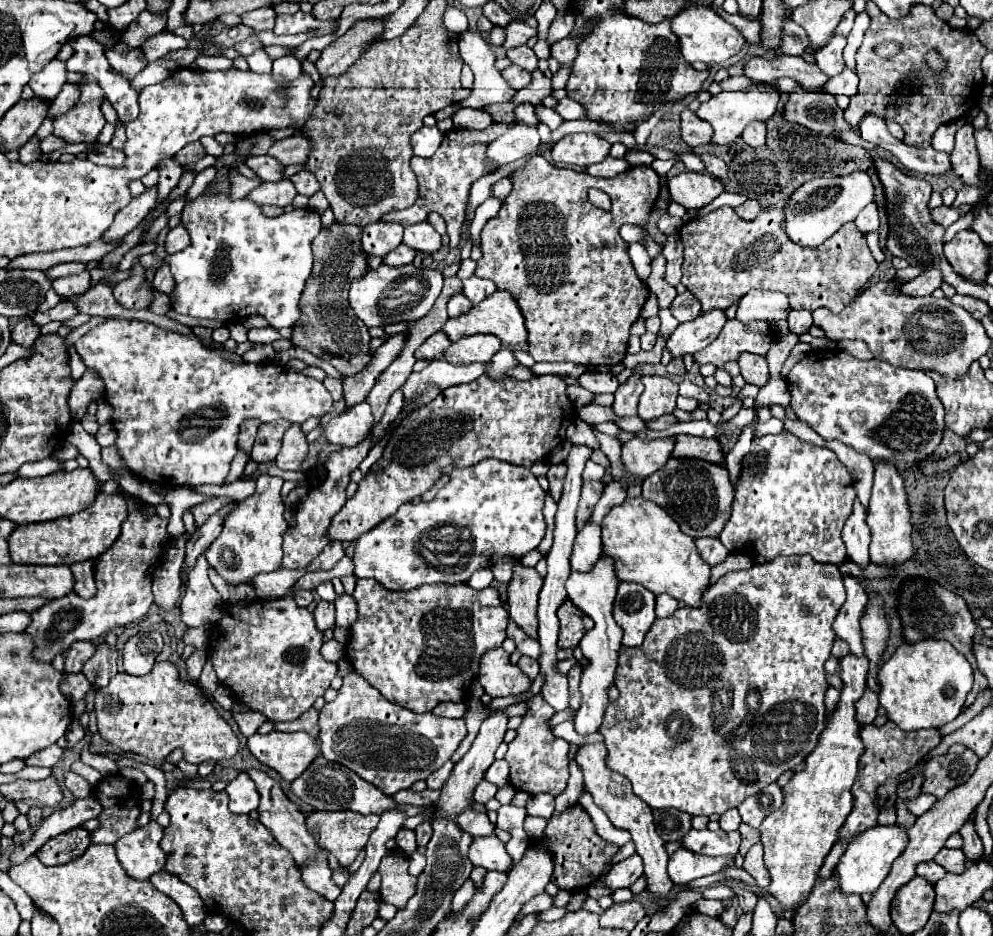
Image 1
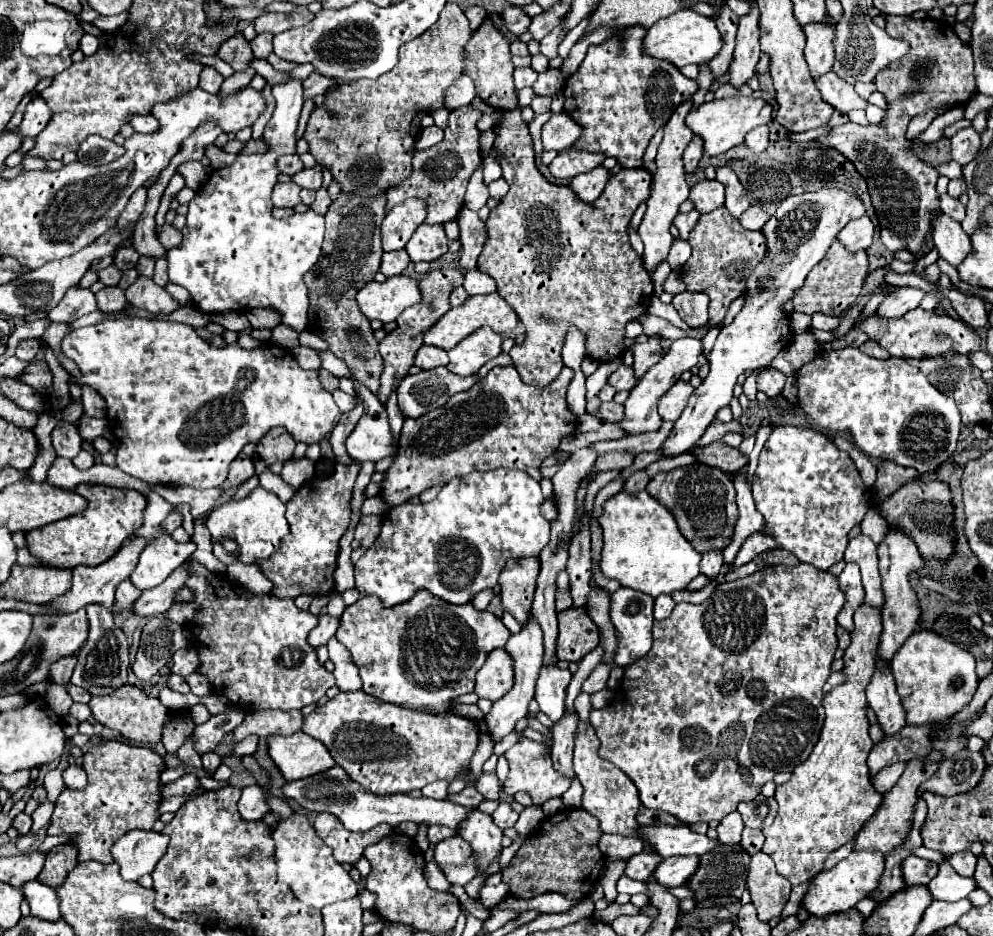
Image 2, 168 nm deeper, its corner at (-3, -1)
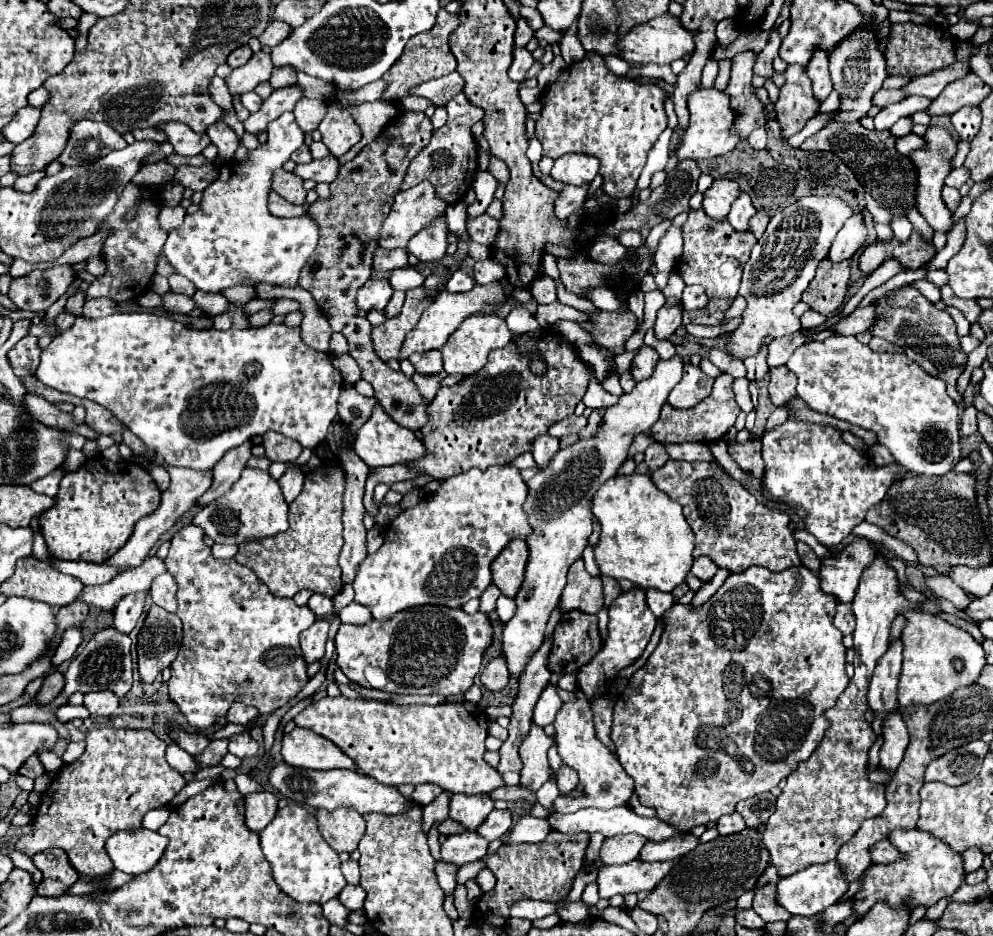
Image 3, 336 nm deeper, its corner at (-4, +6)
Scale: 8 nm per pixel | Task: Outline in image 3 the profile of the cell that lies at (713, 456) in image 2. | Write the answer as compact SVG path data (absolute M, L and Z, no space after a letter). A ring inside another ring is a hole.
M750 440L746 444L730 444L728 452L744 472L752 472L758 480L762 480L764 460L762 460L762 442L760 440L756 440L756 442Z

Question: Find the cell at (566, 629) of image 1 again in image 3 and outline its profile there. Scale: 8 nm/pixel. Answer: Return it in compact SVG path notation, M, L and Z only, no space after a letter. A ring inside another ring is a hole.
M586 612L562 614L548 654L548 670L552 674L574 674L578 668L588 664L594 654L602 648L598 632L598 618Z

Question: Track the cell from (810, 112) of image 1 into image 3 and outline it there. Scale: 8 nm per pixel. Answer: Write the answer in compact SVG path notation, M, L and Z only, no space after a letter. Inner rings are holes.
M796 64L786 70L786 84L780 88L780 98L774 106L776 120L780 124L780 136L788 140L796 132L804 128L804 124L816 116L818 100L812 96L812 82L804 68L796 68Z

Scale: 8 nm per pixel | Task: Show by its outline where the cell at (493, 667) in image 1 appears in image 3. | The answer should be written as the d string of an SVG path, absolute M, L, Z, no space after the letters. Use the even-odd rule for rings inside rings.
M504 658L492 660L492 662L484 668L484 672L480 674L480 680L482 680L484 688L490 690L490 692L498 692L498 690L506 688L506 686L508 686L508 680L510 680L510 672L508 672L508 668L506 668Z

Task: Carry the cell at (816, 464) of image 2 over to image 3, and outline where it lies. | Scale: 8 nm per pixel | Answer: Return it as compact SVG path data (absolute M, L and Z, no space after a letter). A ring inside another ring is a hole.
M786 420L762 436L762 458L766 464L764 486L786 504L806 508L806 530L824 546L840 544L850 530L864 520L864 512L878 504L888 488L908 470L896 462L876 466L874 460L842 440L842 432L834 426L804 420Z

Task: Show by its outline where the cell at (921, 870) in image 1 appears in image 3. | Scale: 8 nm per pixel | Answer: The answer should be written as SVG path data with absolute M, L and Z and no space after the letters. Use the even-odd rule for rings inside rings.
M880 840L870 848L872 864L890 864L892 860L898 860L898 858L900 858L900 852L896 852L896 848L892 848L888 840Z

